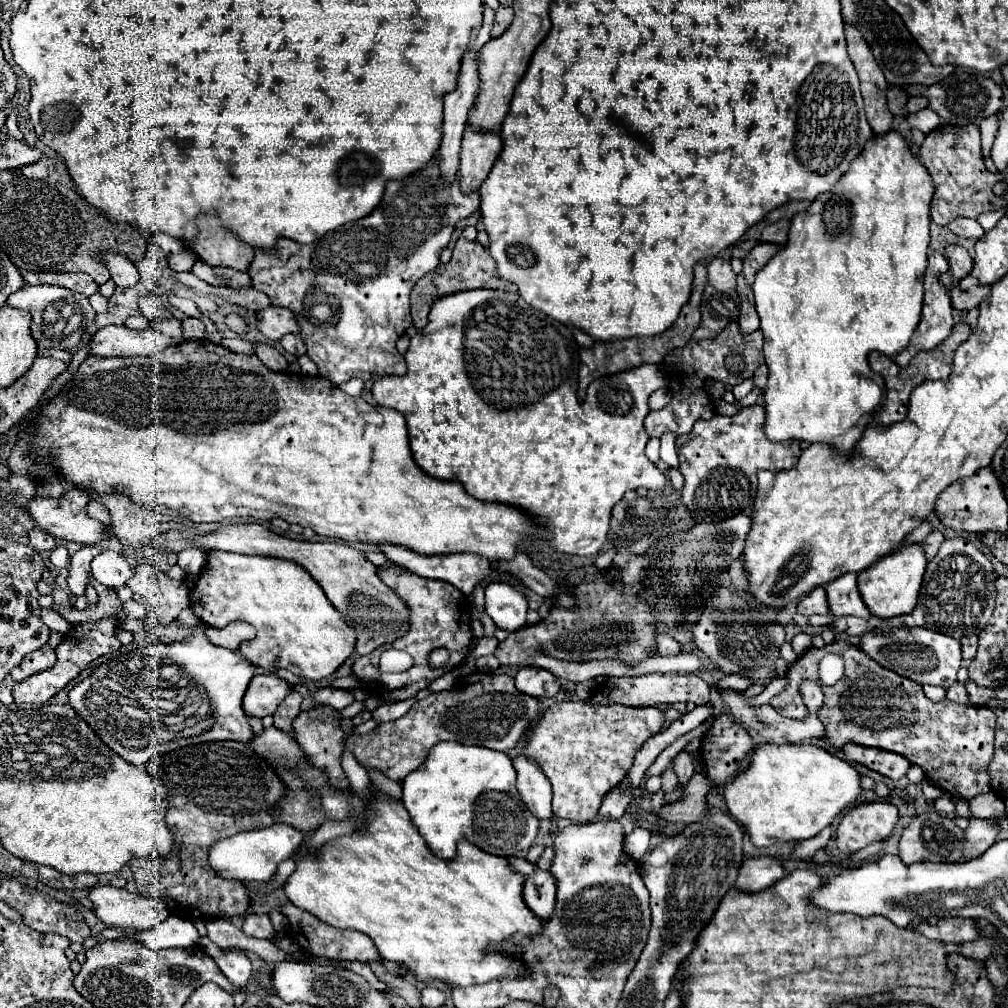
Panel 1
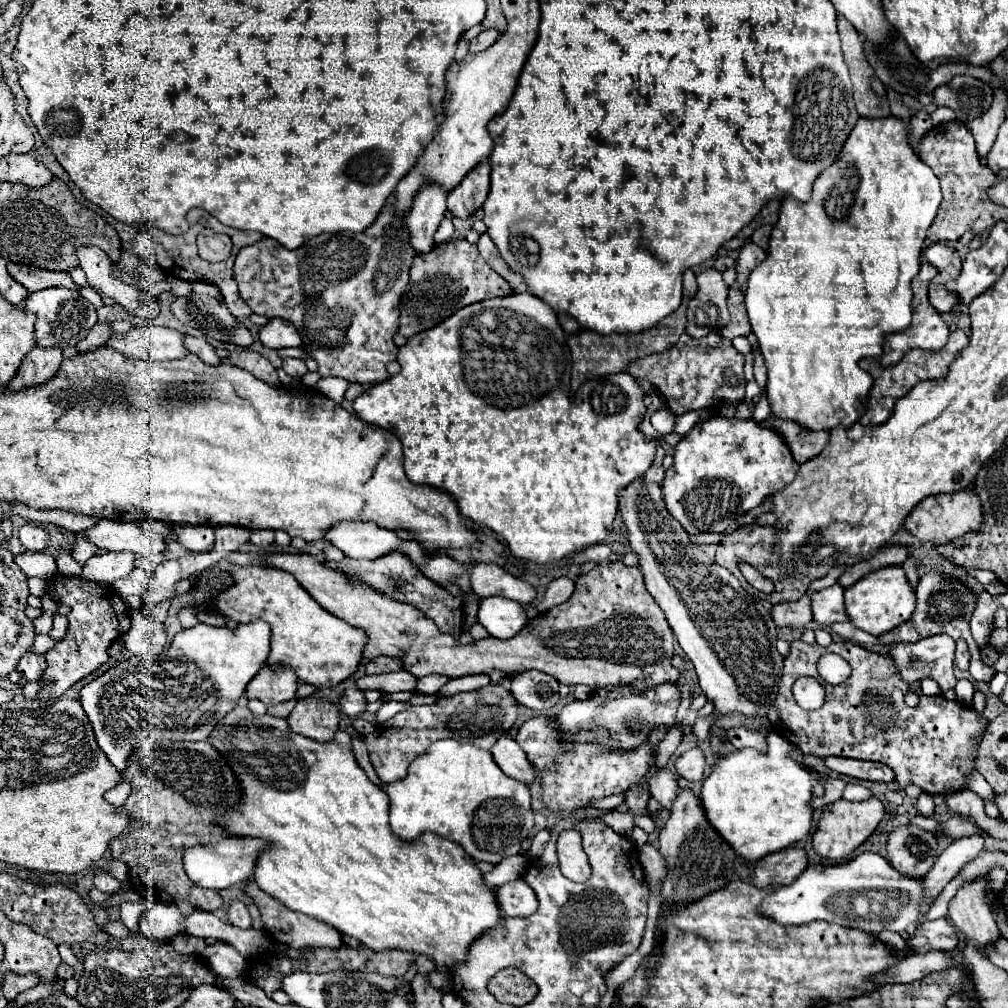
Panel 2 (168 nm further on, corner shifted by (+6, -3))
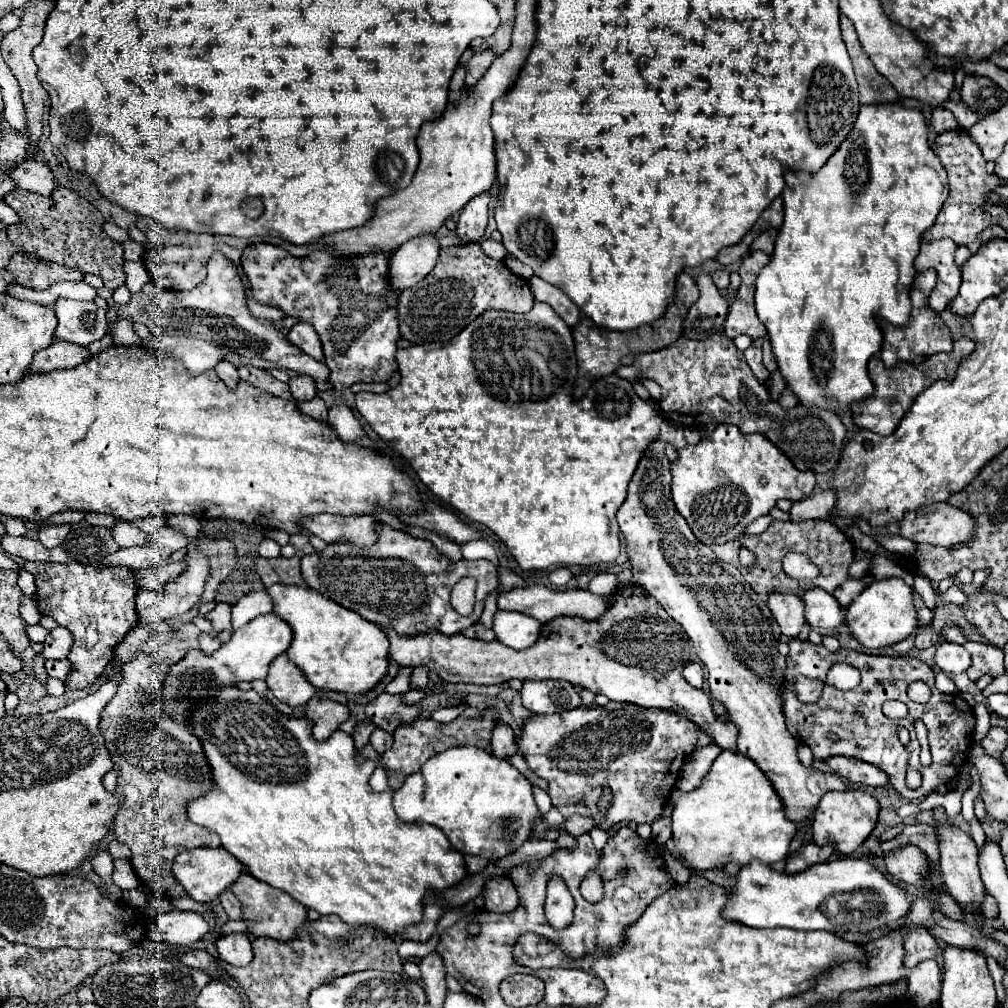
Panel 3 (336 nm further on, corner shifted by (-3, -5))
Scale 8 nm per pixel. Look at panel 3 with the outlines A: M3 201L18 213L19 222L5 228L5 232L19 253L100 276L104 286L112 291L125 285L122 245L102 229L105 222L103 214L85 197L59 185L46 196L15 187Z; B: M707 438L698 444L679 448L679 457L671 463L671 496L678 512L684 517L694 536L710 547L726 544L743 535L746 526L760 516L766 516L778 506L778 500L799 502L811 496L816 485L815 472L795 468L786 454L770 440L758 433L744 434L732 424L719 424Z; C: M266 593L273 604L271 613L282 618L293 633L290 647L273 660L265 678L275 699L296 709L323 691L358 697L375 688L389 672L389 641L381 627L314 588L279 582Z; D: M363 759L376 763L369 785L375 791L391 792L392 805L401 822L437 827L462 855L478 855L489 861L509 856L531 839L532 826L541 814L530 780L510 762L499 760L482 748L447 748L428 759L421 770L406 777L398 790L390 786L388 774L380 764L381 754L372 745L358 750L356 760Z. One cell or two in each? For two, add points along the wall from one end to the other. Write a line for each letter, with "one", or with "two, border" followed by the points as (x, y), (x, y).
A: one
B: one
C: two, border (286, 653), (287, 657), (301, 671), (301, 674), (318, 691)
D: one

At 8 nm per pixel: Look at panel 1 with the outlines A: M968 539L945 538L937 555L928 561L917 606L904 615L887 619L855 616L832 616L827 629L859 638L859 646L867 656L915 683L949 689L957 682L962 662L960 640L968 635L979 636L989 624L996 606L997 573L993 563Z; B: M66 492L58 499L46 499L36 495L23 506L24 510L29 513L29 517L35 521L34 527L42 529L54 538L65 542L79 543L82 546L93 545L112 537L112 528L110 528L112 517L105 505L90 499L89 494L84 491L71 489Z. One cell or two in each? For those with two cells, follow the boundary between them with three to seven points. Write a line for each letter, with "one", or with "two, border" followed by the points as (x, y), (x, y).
A: two, border (858, 637), (866, 630), (877, 629), (885, 631), (901, 626), (924, 626), (959, 640)
B: two, border (90, 499), (85, 505), (86, 512), (109, 528)

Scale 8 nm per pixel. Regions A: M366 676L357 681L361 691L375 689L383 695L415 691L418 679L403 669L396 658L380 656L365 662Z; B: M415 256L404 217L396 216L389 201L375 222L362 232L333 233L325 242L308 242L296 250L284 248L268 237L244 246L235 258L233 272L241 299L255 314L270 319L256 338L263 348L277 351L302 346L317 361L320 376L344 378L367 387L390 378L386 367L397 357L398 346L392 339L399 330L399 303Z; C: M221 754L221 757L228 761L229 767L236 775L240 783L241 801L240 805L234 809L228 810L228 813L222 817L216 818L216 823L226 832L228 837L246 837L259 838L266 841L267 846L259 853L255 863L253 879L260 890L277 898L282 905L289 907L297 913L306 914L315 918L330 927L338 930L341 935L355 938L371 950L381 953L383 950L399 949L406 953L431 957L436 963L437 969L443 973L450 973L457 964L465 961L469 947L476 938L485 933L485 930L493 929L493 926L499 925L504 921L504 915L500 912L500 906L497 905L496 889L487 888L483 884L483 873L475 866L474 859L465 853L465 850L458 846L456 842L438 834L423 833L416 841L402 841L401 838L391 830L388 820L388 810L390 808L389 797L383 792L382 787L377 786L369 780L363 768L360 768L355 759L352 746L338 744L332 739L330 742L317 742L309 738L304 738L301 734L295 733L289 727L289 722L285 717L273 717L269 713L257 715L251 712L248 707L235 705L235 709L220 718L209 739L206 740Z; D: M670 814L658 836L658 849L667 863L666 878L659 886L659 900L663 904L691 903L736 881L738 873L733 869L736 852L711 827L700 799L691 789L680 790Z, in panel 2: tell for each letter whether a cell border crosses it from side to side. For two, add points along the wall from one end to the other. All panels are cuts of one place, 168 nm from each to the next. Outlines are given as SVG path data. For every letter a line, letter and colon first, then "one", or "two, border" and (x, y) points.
A: two, border (402, 669), (384, 672), (367, 675)
B: two, border (270, 319), (281, 317), (290, 321), (300, 336), (302, 346)
C: one
D: one

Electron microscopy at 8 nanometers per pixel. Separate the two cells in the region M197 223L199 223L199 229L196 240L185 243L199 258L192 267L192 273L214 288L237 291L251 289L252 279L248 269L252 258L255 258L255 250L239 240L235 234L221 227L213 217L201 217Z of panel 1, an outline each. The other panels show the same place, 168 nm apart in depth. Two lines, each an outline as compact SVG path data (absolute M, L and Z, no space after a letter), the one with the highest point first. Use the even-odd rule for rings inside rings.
M201 217L198 236L194 242L186 242L198 258L211 266L222 266L248 271L255 250L239 240L235 234L221 227L213 217Z
M199 258L192 267L192 273L214 288L244 291L252 288L252 279L248 271L239 271L229 267L211 266Z

